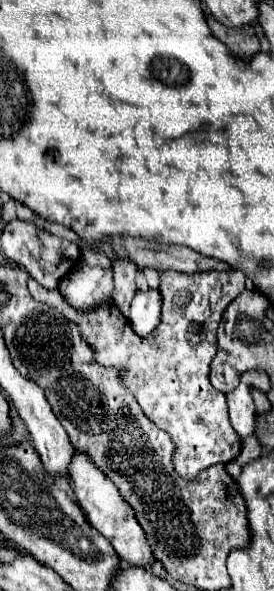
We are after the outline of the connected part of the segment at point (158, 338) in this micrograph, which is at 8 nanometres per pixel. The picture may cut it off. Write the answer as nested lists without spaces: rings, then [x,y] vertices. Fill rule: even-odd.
[[[232,269],[232,271],[208,271],[208,273],[202,273],[202,271],[200,271],[200,275],[184,275],[182,271],[164,271],[164,273],[160,273],[162,321],[160,321],[160,327],[156,327],[156,331],[152,331],[152,335],[146,335],[146,337],[140,337],[140,335],[136,335],[136,333],[132,331],[130,321],[116,309],[114,303],[102,303],[102,305],[100,305],[102,311],[108,313],[108,319],[92,319],[92,313],[94,313],[96,309],[92,309],[90,313],[76,311],[74,307],[68,305],[68,301],[64,299],[64,295],[62,295],[58,289],[44,289],[44,287],[40,287],[34,279],[28,279],[28,289],[30,289],[30,293],[32,293],[32,297],[34,297],[36,301],[42,301],[42,303],[54,307],[56,311],[60,311],[64,317],[68,317],[70,321],[74,321],[74,323],[80,327],[80,333],[84,335],[84,339],[88,339],[88,343],[94,347],[94,351],[96,351],[96,361],[98,361],[100,365],[118,367],[120,371],[124,371],[124,383],[130,387],[130,391],[134,393],[134,397],[136,397],[138,403],[142,405],[142,411],[144,411],[144,413],[146,413],[160,429],[164,429],[164,431],[172,437],[172,441],[174,441],[174,445],[176,445],[176,453],[174,453],[174,469],[176,469],[182,477],[192,479],[198,471],[202,471],[202,469],[206,469],[206,467],[210,467],[210,465],[216,465],[216,463],[230,463],[230,461],[234,461],[234,459],[238,457],[238,453],[240,453],[240,437],[236,435],[236,431],[232,431],[232,425],[230,425],[230,419],[228,419],[226,395],[224,395],[222,391],[216,391],[216,389],[212,387],[212,383],[210,383],[210,361],[212,361],[214,355],[216,355],[216,347],[218,347],[218,345],[216,345],[216,329],[218,329],[218,325],[220,325],[222,313],[224,313],[224,309],[228,307],[228,303],[230,303],[236,295],[240,295],[240,293],[244,291],[244,279],[246,279],[246,275],[244,275],[244,271],[240,271],[240,269]]]

